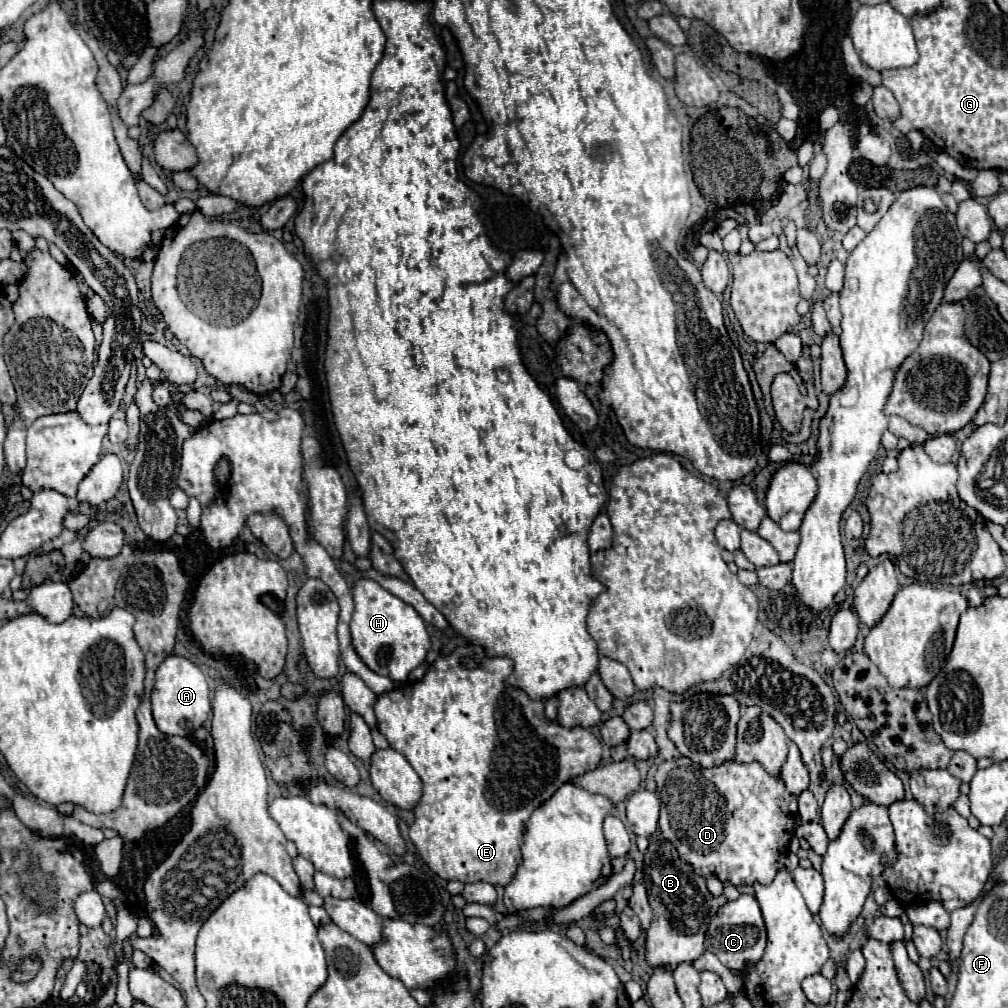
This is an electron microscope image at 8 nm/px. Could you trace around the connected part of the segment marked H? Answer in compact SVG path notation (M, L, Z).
M359 578L353 584L355 612L351 620L353 648L361 660L377 674L389 676L391 680L405 680L413 668L417 668L431 646L423 618L409 608L403 600L381 588L375 580Z

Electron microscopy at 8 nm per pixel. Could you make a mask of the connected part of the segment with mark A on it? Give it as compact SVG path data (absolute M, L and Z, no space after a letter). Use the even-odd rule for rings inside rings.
M169 654L155 672L151 706L153 706L155 724L161 732L175 734L175 736L193 736L193 732L199 726L203 726L203 722L209 718L209 712L211 712L209 686L199 666L193 664L189 658Z

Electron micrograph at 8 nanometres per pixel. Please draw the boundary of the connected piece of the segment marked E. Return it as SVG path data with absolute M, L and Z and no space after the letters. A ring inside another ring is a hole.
M459 646L455 652L451 652L449 656L439 656L431 668L425 672L425 676L417 682L407 682L407 684L401 684L397 688L393 688L391 692L385 692L381 696L377 696L377 702L375 702L375 714L377 714L377 728L379 732L385 736L385 740L389 742L389 746L397 752L401 752L409 764L413 766L413 770L419 774L421 782L423 782L423 794L421 794L421 800L419 804L413 808L413 814L415 814L415 822L413 826L409 828L409 838L413 840L413 844L417 846L423 862L435 872L439 874L441 878L445 880L461 880L463 884L467 882L477 882L477 880L483 880L483 882L489 882L493 886L507 886L521 862L521 840L523 840L523 828L525 828L525 822L529 820L529 816L543 804L547 802L563 784L571 782L573 778L589 772L589 770L595 770L599 766L599 760L601 760L601 742L585 728L563 728L559 726L557 722L547 722L545 716L543 716L543 702L535 702L531 700L523 690L517 690L517 688L511 688L505 684L505 678L513 672L513 662L509 658L483 658L481 654L481 648L473 648L473 646ZM465 656L475 656L477 658L477 668L473 670L467 670L461 666L461 658Z

